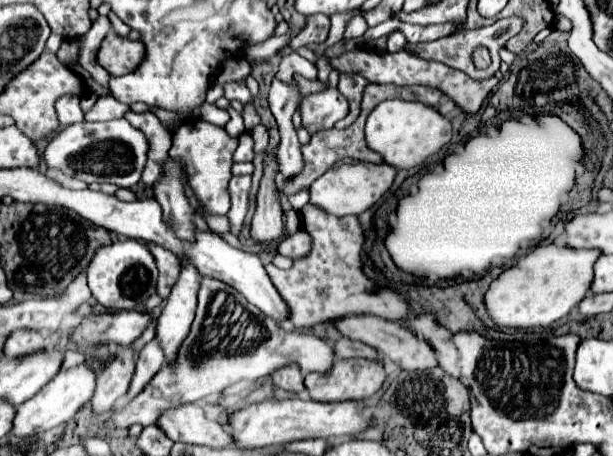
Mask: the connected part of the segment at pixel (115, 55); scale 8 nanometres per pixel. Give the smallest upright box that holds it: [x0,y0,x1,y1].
[97,33,145,75]

